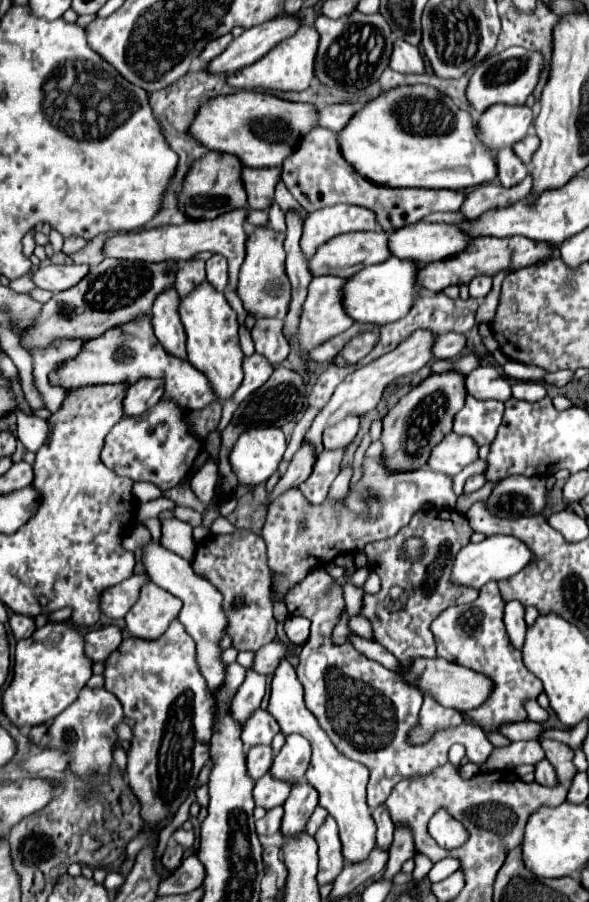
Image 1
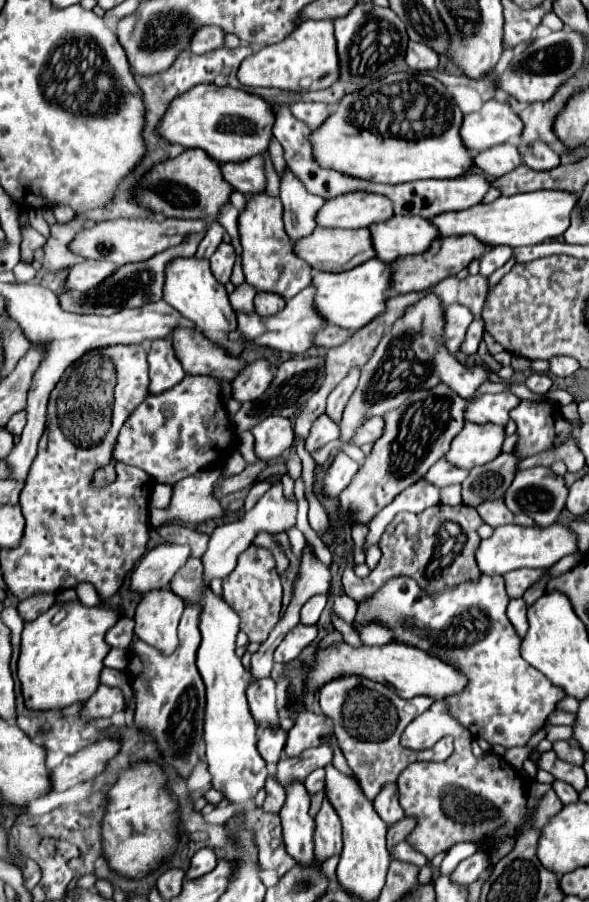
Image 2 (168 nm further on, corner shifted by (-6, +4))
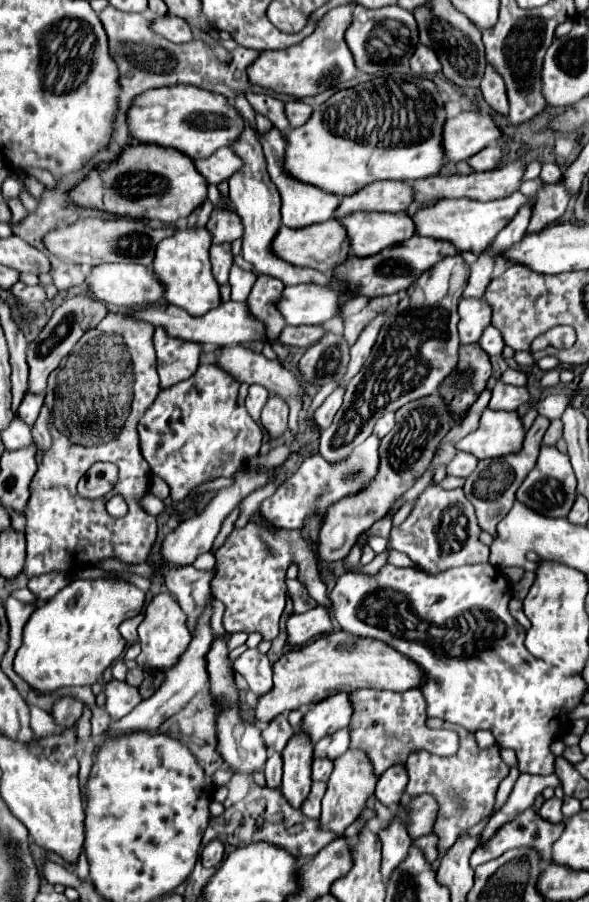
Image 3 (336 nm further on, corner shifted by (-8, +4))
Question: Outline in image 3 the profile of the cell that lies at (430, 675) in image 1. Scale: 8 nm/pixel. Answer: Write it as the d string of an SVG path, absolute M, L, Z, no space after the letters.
M342 630L330 632L304 648L286 652L272 668L274 688L256 704L256 720L260 722L270 722L278 714L288 714L298 708L314 706L338 692L352 692L354 688L408 692L414 688L422 688L426 680L424 670L392 646L370 638L354 640L352 634Z

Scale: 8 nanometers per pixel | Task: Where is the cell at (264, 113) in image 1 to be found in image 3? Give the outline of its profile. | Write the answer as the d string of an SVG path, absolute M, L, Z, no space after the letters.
M170 86L144 92L144 96L134 100L128 112L128 126L138 142L176 148L192 160L212 156L218 148L232 144L246 128L242 114L226 96L196 86Z

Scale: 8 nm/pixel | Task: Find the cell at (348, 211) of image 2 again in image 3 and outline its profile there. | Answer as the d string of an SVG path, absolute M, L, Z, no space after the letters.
M384 180L368 184L354 196L344 196L334 210L334 218L340 220L354 212L400 212L408 210L410 204L410 184Z

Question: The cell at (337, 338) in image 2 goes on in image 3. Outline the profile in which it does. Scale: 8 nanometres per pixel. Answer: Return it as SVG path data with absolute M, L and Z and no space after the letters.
M286 326L278 340L286 346L298 346L298 348L308 348L316 344L328 330L324 326Z

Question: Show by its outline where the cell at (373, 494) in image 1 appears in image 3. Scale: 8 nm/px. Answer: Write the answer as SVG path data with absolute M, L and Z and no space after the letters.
M458 452L454 456L454 460L446 466L446 474L448 476L460 476L460 478L466 478L470 476L470 472L474 472L478 460L474 460L474 456L466 454L466 452Z

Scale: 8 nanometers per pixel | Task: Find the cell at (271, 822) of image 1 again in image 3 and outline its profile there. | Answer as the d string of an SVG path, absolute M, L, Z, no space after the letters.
M272 752L270 758L266 760L266 784L268 788L280 788L280 778L282 778L282 756L278 752Z

